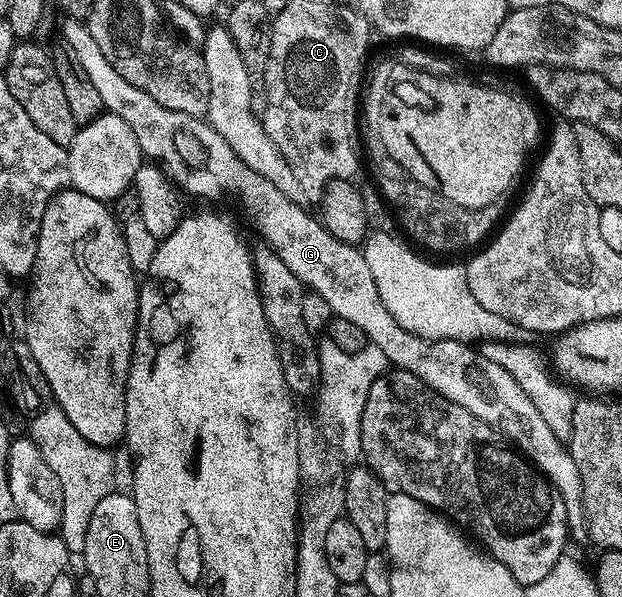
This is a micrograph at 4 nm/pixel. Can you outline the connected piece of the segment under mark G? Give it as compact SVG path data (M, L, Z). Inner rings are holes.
M71 17L63 21L65 23L60 27L63 46L71 51L78 65L82 65L86 77L90 77L98 97L102 97L103 110L116 114L129 125L144 157L157 164L169 179L181 188L184 186L192 195L236 191L237 197L246 206L252 207L261 235L272 246L269 247L271 254L278 256L309 292L322 297L322 301L330 305L335 318L358 325L367 342L382 349L395 370L414 373L414 377L432 391L454 401L454 405L462 405L466 413L474 413L478 421L486 421L486 425L515 445L520 454L552 482L554 489L558 489L562 505L566 505L571 538L585 538L582 477L578 473L578 465L574 465L569 444L554 437L554 429L546 425L534 401L526 397L522 385L518 385L518 381L514 381L502 365L490 361L477 350L475 352L475 348L467 342L430 340L415 336L398 325L379 299L374 276L359 246L338 241L338 237L326 230L313 212L311 215L307 211L307 206L299 207L301 204L297 200L289 199L272 182L266 181L262 173L254 173L254 169L250 169L246 161L242 161L242 157L238 157L238 153L234 153L234 149L230 149L230 145L226 145L221 135L203 118L166 109L166 105L158 105L150 93L142 93L142 89L130 85L130 81L126 81L126 77L122 77L122 73L106 61L106 53L98 49L98 41L90 37L87 22Z

